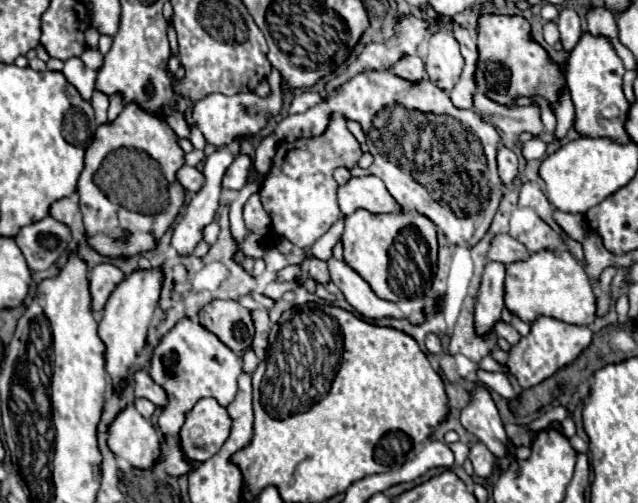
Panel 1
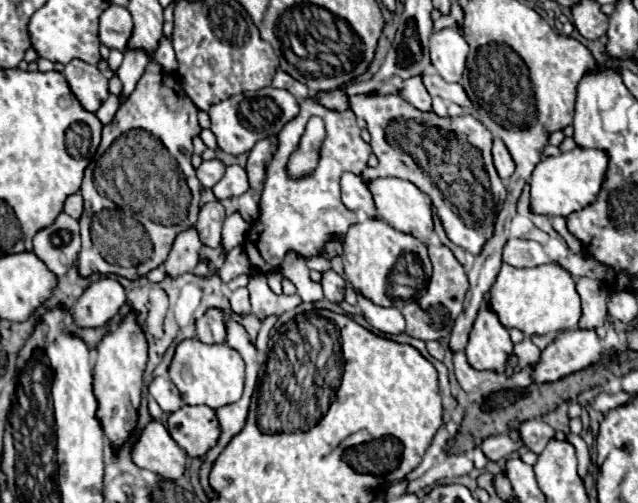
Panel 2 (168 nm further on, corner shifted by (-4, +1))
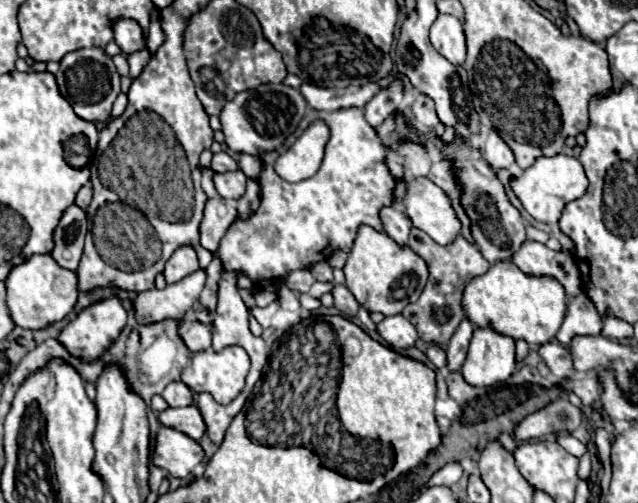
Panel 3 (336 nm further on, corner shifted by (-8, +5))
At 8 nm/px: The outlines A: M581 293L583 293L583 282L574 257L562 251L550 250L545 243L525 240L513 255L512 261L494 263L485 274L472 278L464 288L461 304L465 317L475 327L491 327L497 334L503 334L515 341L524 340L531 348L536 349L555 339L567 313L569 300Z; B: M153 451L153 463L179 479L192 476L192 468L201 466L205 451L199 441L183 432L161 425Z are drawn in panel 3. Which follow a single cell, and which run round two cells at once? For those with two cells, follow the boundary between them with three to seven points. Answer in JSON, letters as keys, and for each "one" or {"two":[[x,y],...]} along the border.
{"A":{"two":[[511,261],[528,275],[547,275],[553,277],[563,287],[563,292],[568,300]]},"B":"one"}

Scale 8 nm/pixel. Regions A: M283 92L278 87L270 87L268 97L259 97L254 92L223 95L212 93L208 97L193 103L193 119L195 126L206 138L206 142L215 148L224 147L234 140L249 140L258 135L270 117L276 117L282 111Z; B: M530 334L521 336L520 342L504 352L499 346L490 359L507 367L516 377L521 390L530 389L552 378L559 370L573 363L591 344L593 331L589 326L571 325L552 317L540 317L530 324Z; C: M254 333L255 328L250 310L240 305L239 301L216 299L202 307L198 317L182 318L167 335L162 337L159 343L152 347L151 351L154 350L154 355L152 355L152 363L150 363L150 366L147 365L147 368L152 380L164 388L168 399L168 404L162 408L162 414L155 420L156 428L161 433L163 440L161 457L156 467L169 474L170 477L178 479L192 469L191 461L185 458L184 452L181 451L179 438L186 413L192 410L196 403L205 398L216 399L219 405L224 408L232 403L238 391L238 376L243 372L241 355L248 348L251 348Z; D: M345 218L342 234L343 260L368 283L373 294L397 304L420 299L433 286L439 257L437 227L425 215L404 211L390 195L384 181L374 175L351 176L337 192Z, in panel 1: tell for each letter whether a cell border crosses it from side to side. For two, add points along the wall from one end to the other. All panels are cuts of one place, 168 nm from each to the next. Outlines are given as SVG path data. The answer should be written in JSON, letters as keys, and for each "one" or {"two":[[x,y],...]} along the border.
{"A":"one","B":"one","C":{"two":[[198,317],[197,319],[202,326],[215,334],[240,355]]},"D":{"two":[[402,209],[400,212],[395,213],[374,213],[360,208],[344,217]]}}

